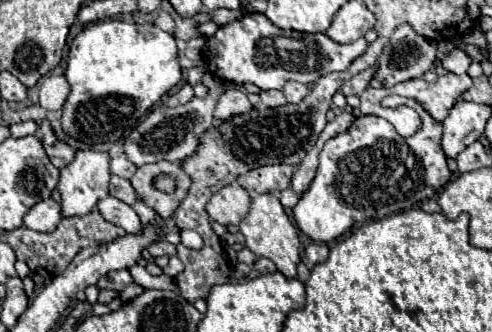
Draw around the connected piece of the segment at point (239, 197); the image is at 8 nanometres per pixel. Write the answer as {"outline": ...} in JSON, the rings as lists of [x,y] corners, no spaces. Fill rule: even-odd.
{"outline":[[[230,184],[218,190],[206,206],[206,212],[210,214],[210,218],[220,222],[222,226],[240,224],[248,214],[248,210],[250,210],[250,196],[238,184]]]}

